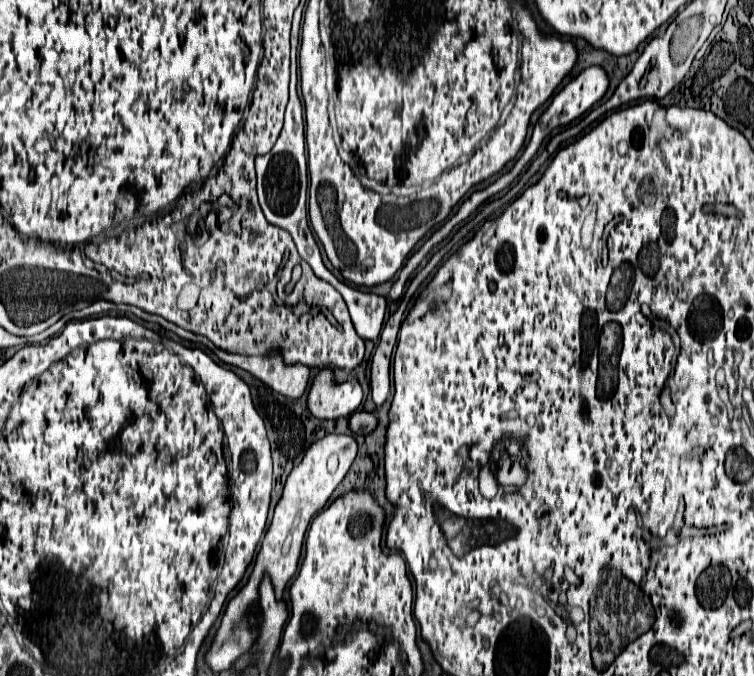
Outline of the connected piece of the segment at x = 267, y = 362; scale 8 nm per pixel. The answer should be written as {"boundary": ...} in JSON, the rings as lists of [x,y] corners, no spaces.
{"boundary":[[[163,320],[161,324],[165,330],[175,332],[183,340],[199,342],[199,344],[207,346],[209,350],[213,350],[217,354],[217,358],[221,362],[251,372],[255,378],[263,380],[269,388],[277,390],[279,394],[287,396],[287,398],[299,398],[309,384],[309,368],[303,364],[289,364],[287,366],[287,364],[283,364],[283,358],[279,354],[275,354],[275,356],[239,356],[233,352],[225,352],[225,350],[213,346],[211,340],[207,340],[205,336],[183,330],[167,320]]]}

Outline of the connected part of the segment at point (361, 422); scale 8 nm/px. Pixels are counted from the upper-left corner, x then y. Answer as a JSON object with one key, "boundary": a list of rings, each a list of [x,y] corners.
{"boundary":[[[355,412],[349,416],[349,428],[353,434],[369,434],[377,426],[377,418],[369,412]]]}

